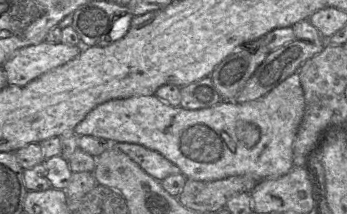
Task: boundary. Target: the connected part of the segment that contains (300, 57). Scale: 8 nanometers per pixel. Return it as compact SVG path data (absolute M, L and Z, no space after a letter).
M295 39L271 51L247 81L235 101L245 103L264 97L296 73L308 59L318 54L323 46L324 44Z

